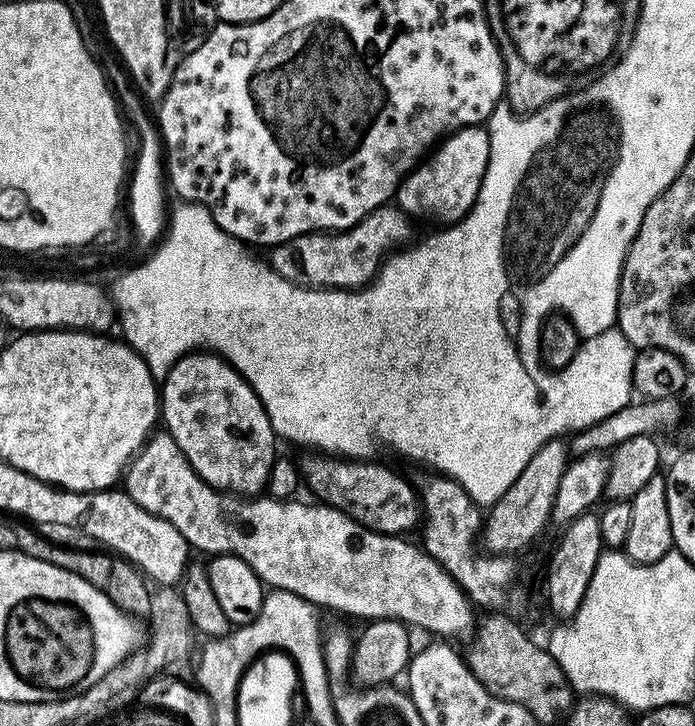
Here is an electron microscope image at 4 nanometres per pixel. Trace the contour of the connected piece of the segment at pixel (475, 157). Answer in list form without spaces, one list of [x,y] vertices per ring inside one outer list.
[[[487,127],[459,128],[404,177],[396,189],[395,207],[407,212],[412,218],[429,216],[432,220],[443,222],[462,220],[478,198],[489,158],[490,138]]]

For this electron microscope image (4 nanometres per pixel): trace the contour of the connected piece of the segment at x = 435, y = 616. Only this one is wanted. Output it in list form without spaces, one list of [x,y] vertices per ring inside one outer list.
[[[166,430],[153,431],[140,451],[132,457],[122,477],[122,488],[128,497],[138,502],[142,510],[169,520],[174,530],[178,530],[178,534],[182,534],[182,538],[186,538],[195,551],[197,548],[212,556],[242,558],[242,562],[246,562],[269,589],[300,595],[317,609],[333,608],[336,612],[357,616],[363,622],[399,620],[413,629],[425,628],[433,632],[436,638],[467,637],[473,631],[472,601],[465,596],[458,582],[452,580],[452,575],[423,547],[416,545],[415,548],[408,538],[400,534],[386,536],[383,532],[370,530],[342,510],[331,508],[323,502],[303,504],[299,498],[245,498],[219,492],[205,484],[204,479],[192,469],[186,454],[178,450],[178,442],[174,442]]]

